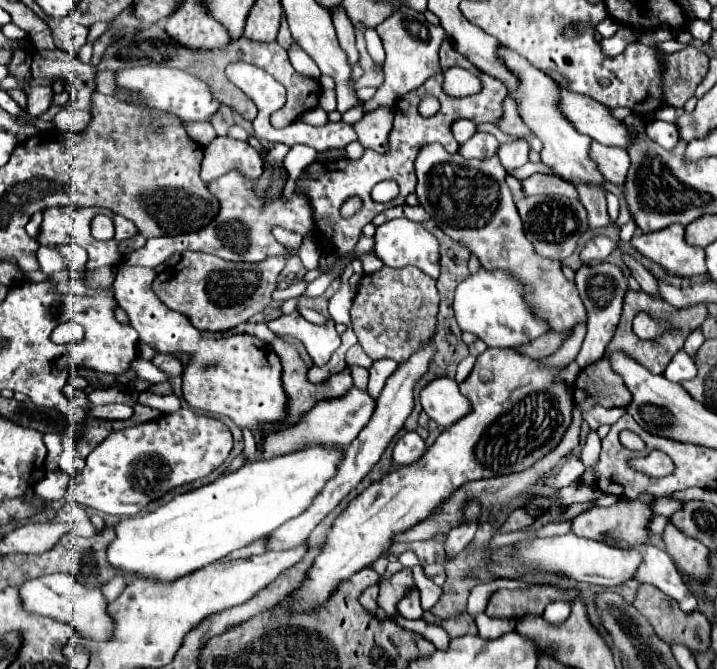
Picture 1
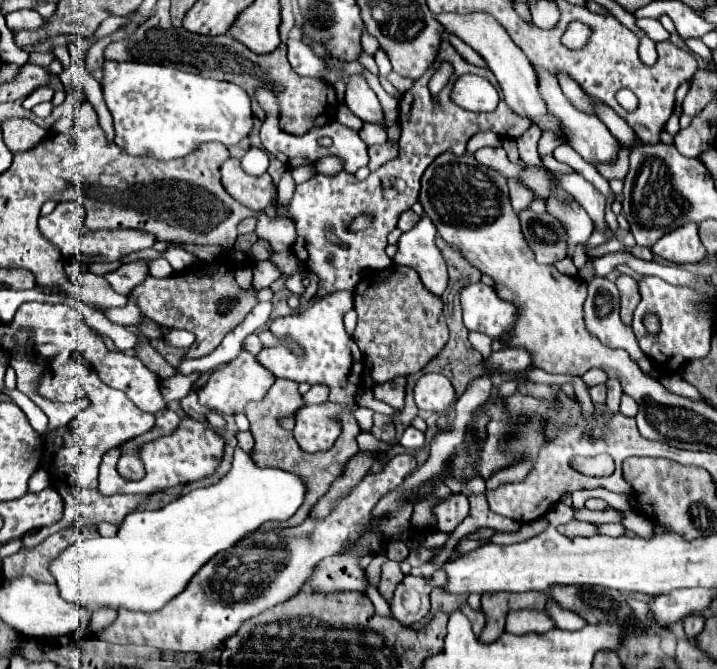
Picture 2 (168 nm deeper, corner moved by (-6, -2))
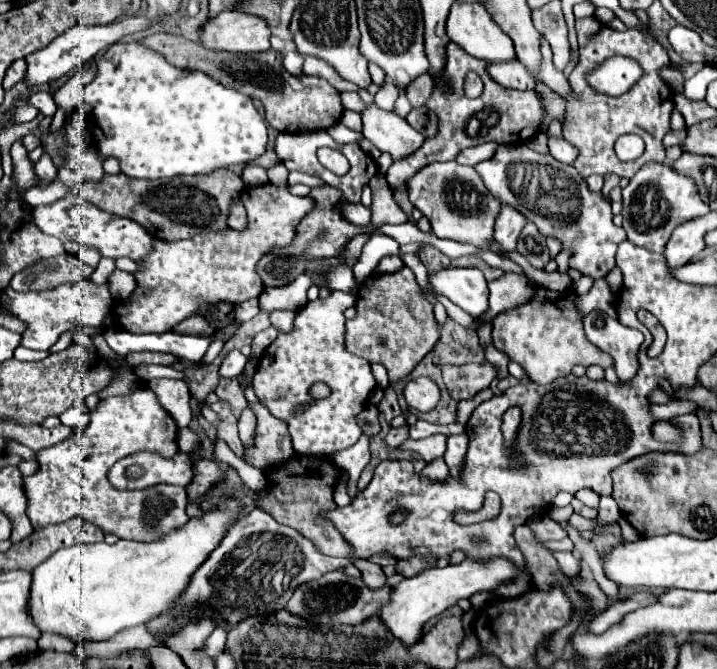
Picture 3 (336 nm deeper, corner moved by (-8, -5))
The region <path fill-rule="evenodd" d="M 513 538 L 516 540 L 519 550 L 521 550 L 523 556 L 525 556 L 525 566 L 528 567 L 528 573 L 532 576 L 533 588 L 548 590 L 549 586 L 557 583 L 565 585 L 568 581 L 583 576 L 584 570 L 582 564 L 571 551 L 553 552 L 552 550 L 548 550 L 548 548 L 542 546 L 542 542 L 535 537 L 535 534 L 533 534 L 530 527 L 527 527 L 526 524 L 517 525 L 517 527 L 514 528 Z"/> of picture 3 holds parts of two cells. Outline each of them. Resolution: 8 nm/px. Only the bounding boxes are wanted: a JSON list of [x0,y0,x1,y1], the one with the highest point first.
[[514,524,568,590],[554,551,584,581]]

